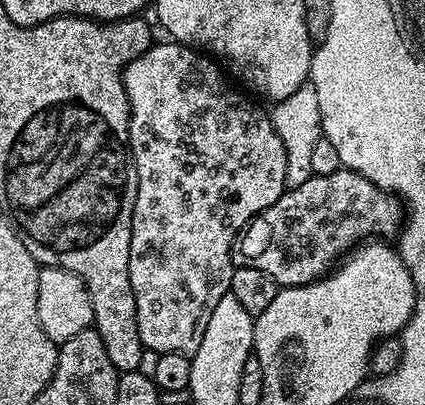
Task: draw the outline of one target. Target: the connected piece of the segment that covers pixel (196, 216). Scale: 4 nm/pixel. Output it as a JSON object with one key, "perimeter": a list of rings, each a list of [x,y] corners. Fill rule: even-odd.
{"perimeter":[[[165,43],[151,44],[148,51],[140,54],[140,58],[136,58],[122,69],[122,85],[130,103],[130,153],[138,175],[136,202],[132,214],[132,242],[128,250],[128,278],[132,282],[132,294],[136,298],[136,322],[143,349],[150,351],[151,348],[151,353],[154,354],[175,352],[192,357],[203,341],[204,330],[207,329],[212,310],[219,305],[220,298],[229,293],[235,269],[234,263],[230,261],[230,247],[238,239],[242,229],[250,223],[250,219],[272,206],[272,202],[279,200],[286,191],[285,171],[288,158],[285,157],[284,142],[274,129],[267,109],[257,108],[249,95],[241,96],[236,89],[229,88],[222,81],[222,72],[217,68],[219,65],[209,55],[185,44]]]}

